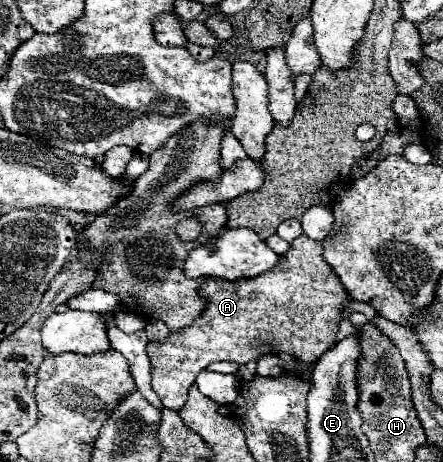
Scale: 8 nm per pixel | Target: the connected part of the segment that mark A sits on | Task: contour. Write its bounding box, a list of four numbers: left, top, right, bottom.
[145,235,349,411]

